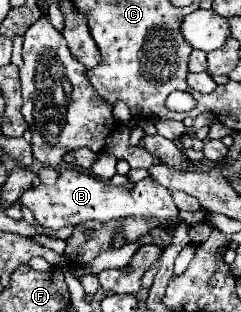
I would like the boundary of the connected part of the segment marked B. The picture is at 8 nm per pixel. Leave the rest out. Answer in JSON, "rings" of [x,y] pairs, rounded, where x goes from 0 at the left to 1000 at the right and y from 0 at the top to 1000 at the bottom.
{"rings":[[[307,542],[249,548],[249,567],[224,593],[158,593],[91,619],[83,644],[141,683],[149,708],[199,734],[257,734],[282,721],[324,721],[365,702],[398,708],[465,708],[498,696],[589,696],[589,702],[647,702],[656,728],[714,728],[722,702],[739,696],[739,670],[722,657],[714,619],[647,587],[639,574],[589,574],[548,606],[448,593],[365,554],[332,554]]]}

